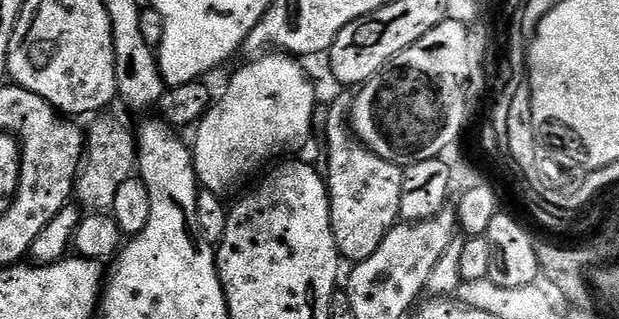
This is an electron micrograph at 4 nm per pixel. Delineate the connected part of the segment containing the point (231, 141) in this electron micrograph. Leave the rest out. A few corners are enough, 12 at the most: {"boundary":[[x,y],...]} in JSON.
{"boundary":[[249,59],[195,125],[201,189],[239,180],[312,136],[299,59]]}

